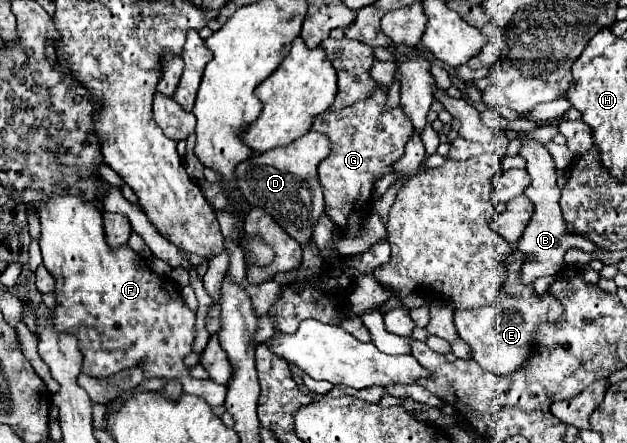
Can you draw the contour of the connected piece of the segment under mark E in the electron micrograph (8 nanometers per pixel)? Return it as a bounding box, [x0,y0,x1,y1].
[454,250,564,376]

